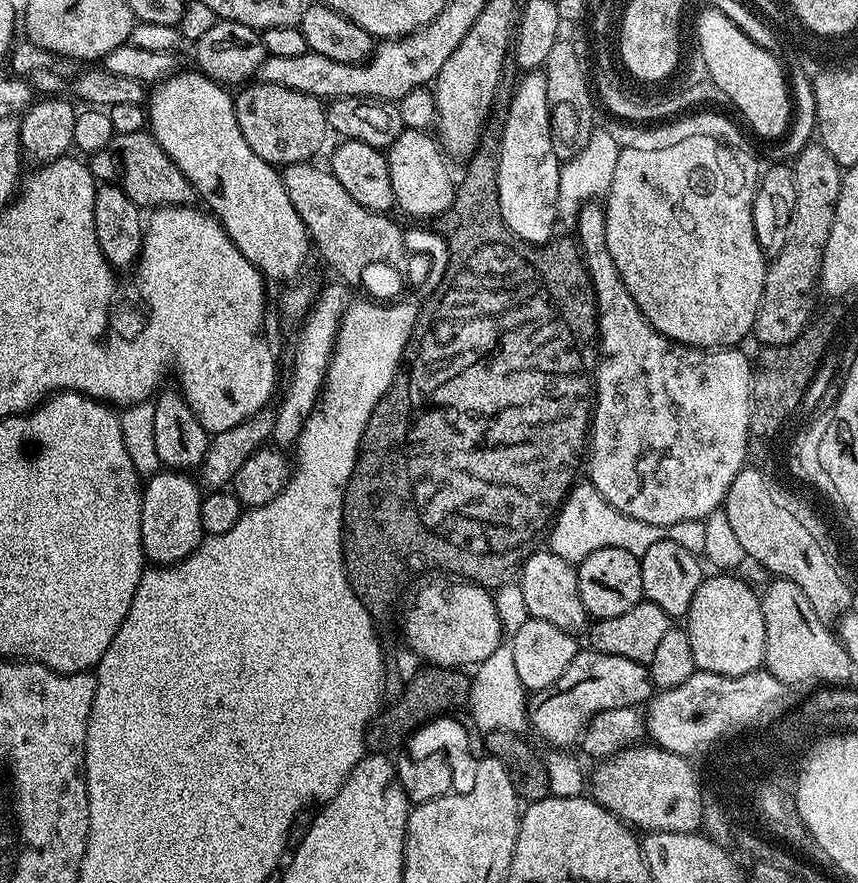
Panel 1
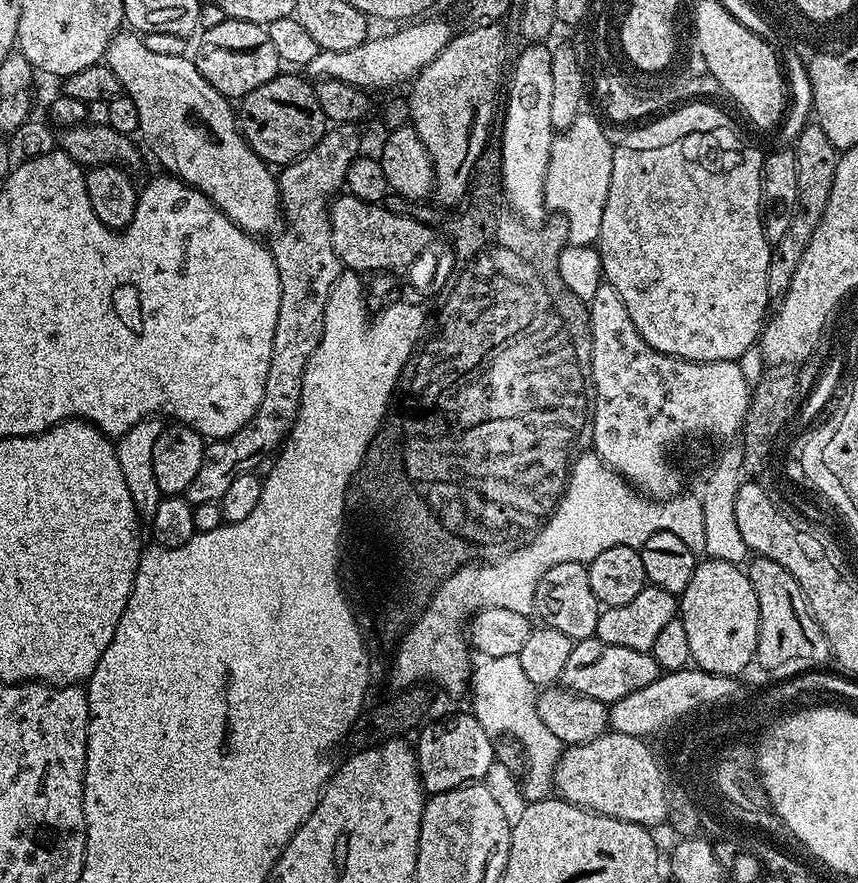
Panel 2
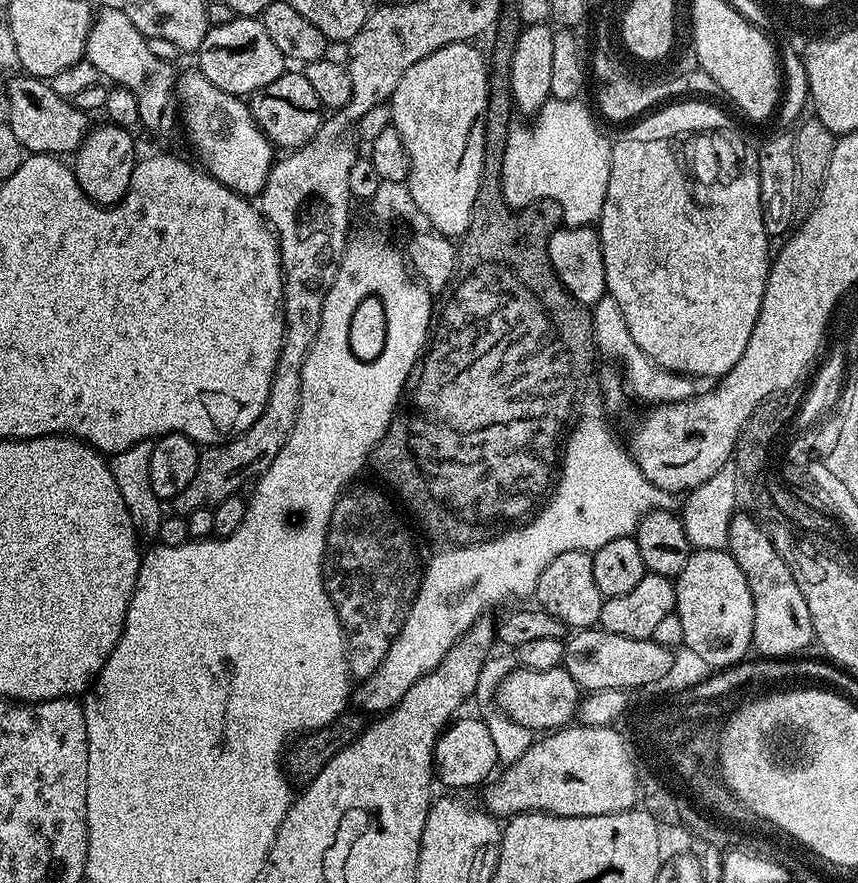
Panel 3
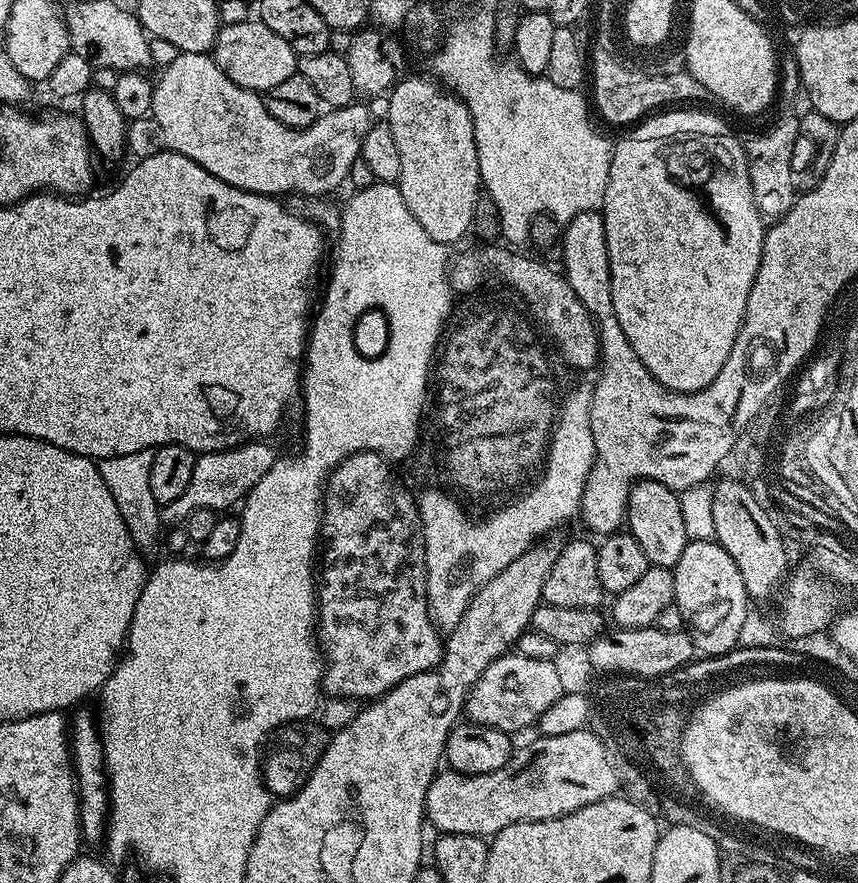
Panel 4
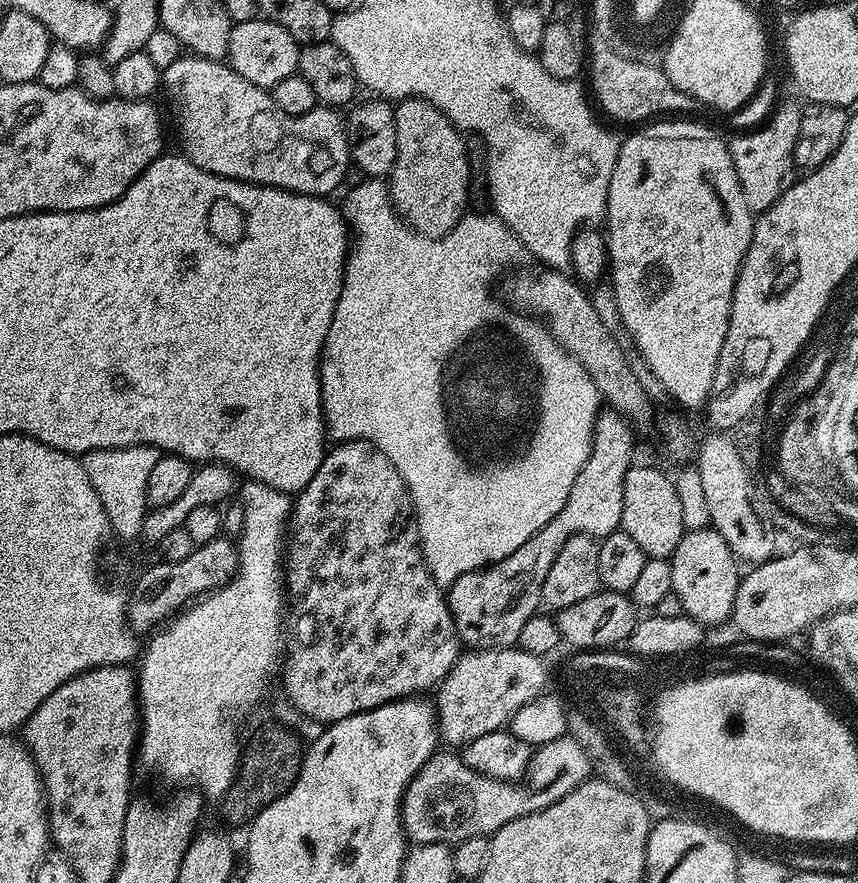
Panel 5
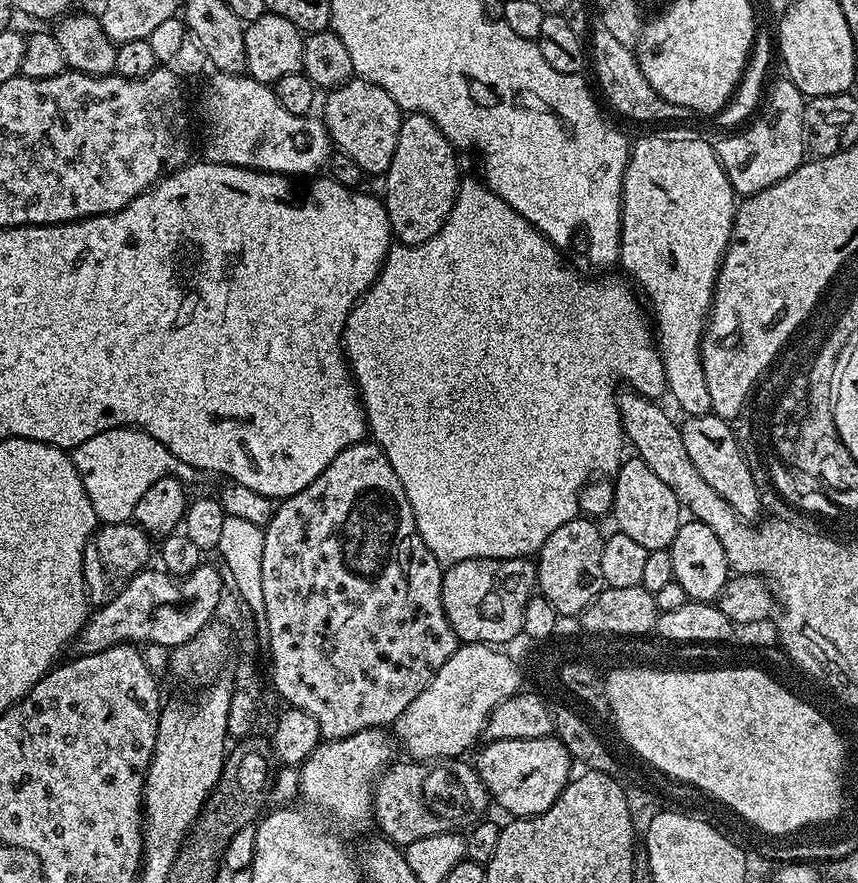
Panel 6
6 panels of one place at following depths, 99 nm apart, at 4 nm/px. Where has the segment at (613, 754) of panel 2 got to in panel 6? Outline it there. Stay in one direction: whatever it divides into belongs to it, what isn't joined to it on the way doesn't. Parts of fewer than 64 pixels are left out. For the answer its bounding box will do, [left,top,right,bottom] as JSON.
[372,758,490,846]

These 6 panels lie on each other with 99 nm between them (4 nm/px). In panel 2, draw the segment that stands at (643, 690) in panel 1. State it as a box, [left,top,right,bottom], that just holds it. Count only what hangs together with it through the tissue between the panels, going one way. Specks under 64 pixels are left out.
[562,638,662,706]

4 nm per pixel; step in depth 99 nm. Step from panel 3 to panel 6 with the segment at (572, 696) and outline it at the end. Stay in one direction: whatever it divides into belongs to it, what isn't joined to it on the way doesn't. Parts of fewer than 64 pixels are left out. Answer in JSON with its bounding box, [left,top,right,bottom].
[394,642,521,762]

